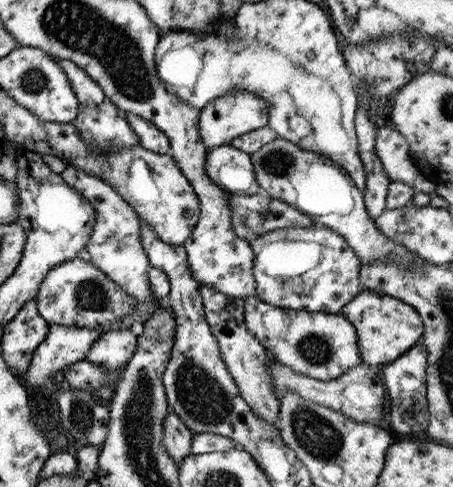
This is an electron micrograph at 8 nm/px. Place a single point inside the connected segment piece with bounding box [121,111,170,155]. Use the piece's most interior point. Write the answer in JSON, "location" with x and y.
{"location":[149,137]}

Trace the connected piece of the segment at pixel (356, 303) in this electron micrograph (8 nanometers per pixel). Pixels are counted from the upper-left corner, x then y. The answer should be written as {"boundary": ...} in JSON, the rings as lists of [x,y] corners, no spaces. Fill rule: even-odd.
{"boundary":[[[371,290],[359,291],[341,308],[339,314],[355,327],[357,349],[364,366],[380,368],[393,362],[421,339],[423,332],[421,319],[412,306]]]}

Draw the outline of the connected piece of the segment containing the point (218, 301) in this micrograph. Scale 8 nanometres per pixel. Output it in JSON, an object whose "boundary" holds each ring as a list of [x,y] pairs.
{"boundary":[[[209,285],[200,287],[200,298],[205,322],[219,347],[222,362],[239,390],[239,395],[253,408],[254,414],[265,424],[275,427],[275,417],[279,416],[280,402],[272,392],[270,367],[272,362],[266,350],[247,330],[244,320],[244,299],[227,296],[213,290]]]}

